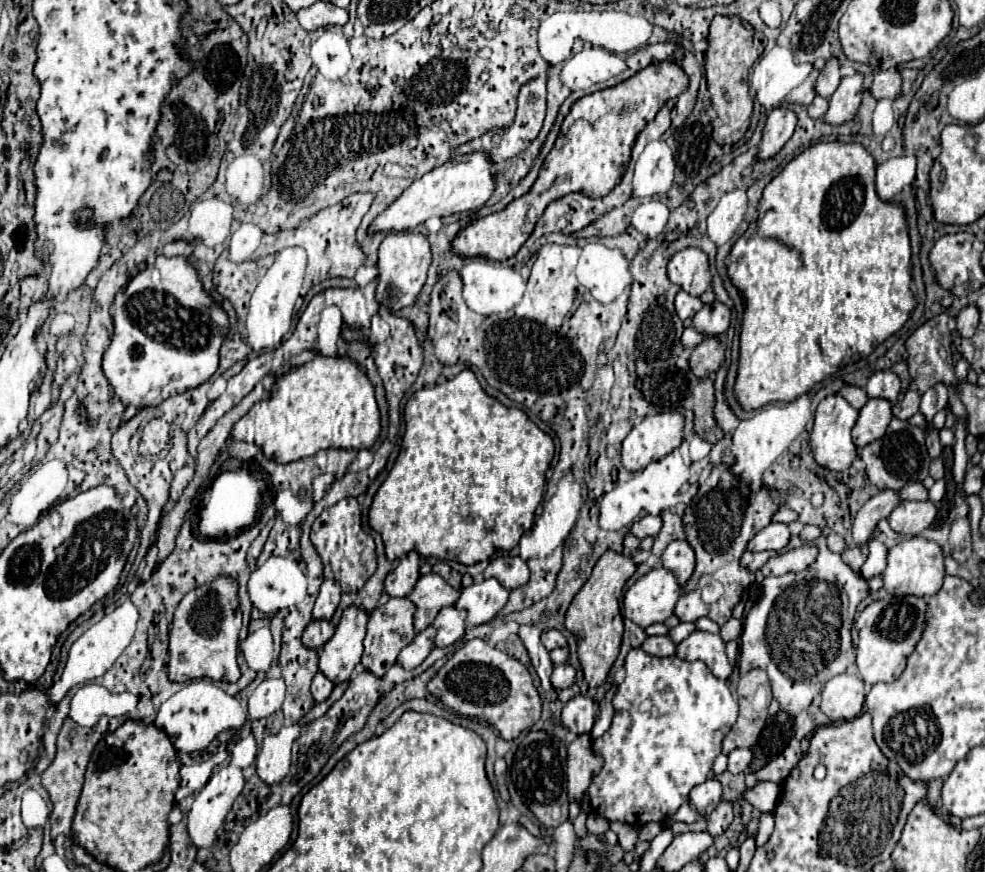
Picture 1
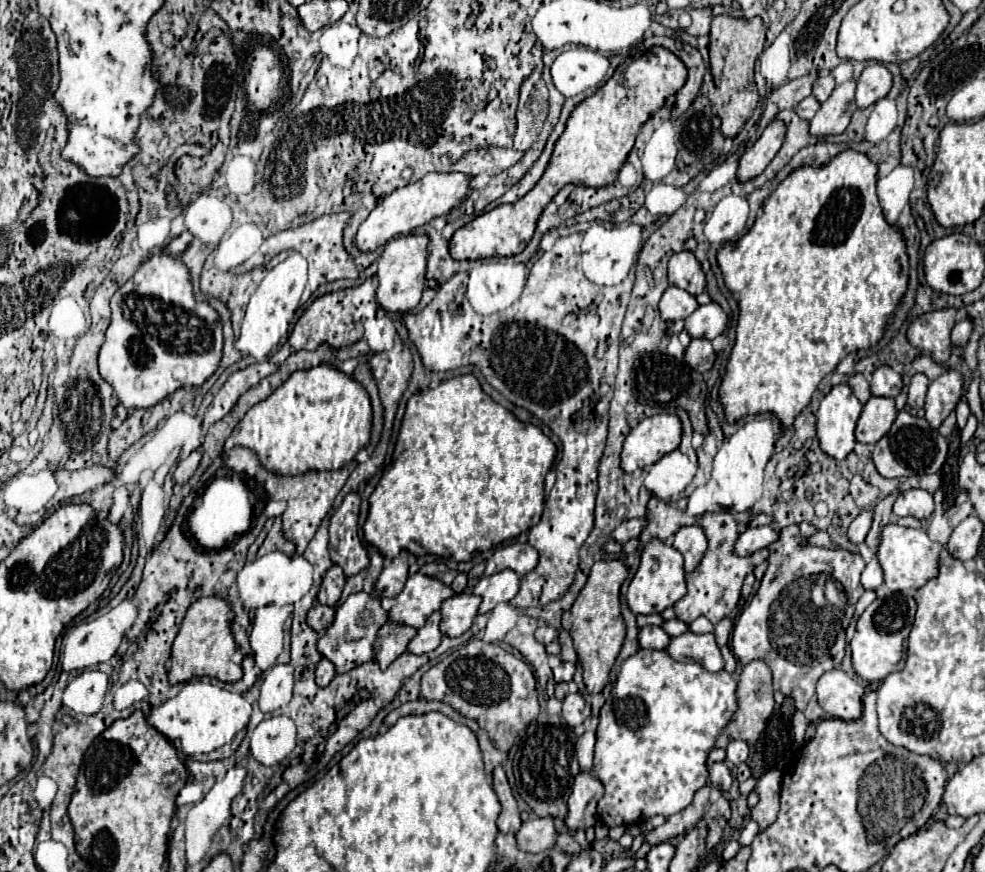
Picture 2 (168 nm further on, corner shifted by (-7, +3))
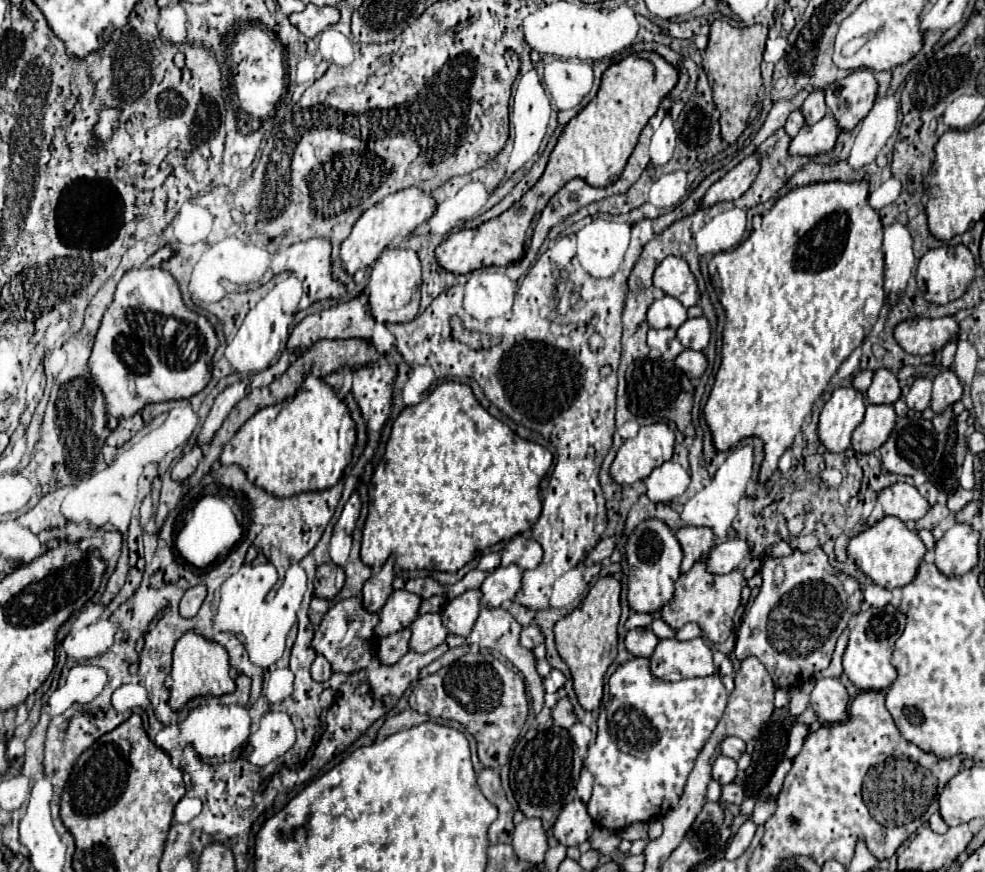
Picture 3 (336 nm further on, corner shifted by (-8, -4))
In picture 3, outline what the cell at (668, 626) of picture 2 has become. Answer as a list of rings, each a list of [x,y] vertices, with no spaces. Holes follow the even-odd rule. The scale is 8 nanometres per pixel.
[[[653,620],[651,630],[653,630],[653,634],[655,634],[657,638],[673,638],[673,636],[675,636],[675,630],[673,630],[669,624],[665,624],[663,620]]]

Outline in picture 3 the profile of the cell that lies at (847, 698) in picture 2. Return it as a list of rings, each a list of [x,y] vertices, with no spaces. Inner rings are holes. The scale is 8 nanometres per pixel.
[[[821,678],[811,692],[811,708],[823,722],[843,722],[847,718],[849,694],[837,678]]]

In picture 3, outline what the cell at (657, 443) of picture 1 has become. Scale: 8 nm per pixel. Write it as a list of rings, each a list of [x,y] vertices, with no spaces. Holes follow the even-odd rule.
[[[657,422],[641,426],[633,440],[625,440],[617,450],[617,456],[609,468],[611,478],[617,484],[633,484],[645,480],[659,464],[671,460],[675,434],[667,424]]]

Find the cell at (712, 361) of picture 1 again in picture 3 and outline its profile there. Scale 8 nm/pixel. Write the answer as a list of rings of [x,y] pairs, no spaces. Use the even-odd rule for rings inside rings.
[[[683,350],[677,358],[675,358],[675,366],[679,370],[683,370],[685,376],[689,378],[699,378],[705,368],[707,368],[707,358],[703,356],[703,352],[691,352],[691,350]]]

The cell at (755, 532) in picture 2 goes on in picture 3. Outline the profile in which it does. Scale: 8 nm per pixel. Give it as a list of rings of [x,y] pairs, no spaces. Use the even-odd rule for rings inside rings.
[[[731,538],[717,544],[707,556],[707,572],[711,574],[729,574],[731,570],[743,566],[749,552],[749,544],[741,538]]]

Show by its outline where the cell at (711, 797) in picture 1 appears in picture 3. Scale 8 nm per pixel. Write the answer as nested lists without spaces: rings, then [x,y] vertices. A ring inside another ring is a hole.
[[[717,756],[713,764],[713,780],[717,780],[719,784],[729,784],[733,782],[735,774],[737,774],[737,762],[727,756]]]

